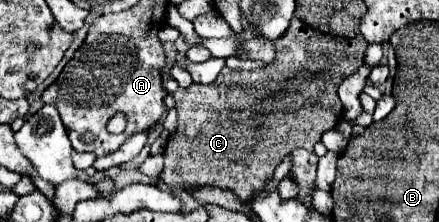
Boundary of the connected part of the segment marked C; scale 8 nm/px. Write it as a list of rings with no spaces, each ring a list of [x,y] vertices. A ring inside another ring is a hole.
[[[294,17],[290,21],[288,33],[272,43],[276,49],[280,49],[280,57],[274,57],[274,61],[266,67],[258,67],[252,71],[224,67],[218,79],[210,85],[192,83],[186,89],[178,87],[178,91],[174,91],[178,127],[166,145],[164,169],[160,173],[160,181],[164,181],[170,189],[188,191],[206,185],[224,185],[224,189],[234,191],[242,203],[248,203],[248,197],[252,197],[252,189],[264,187],[264,181],[272,177],[284,155],[288,155],[296,147],[312,151],[312,147],[320,141],[320,135],[340,123],[344,107],[336,91],[338,85],[346,77],[354,75],[356,69],[362,65],[368,47],[364,37],[332,37],[304,25],[300,19]],[[294,67],[302,67],[302,83],[296,79],[290,81]]]

